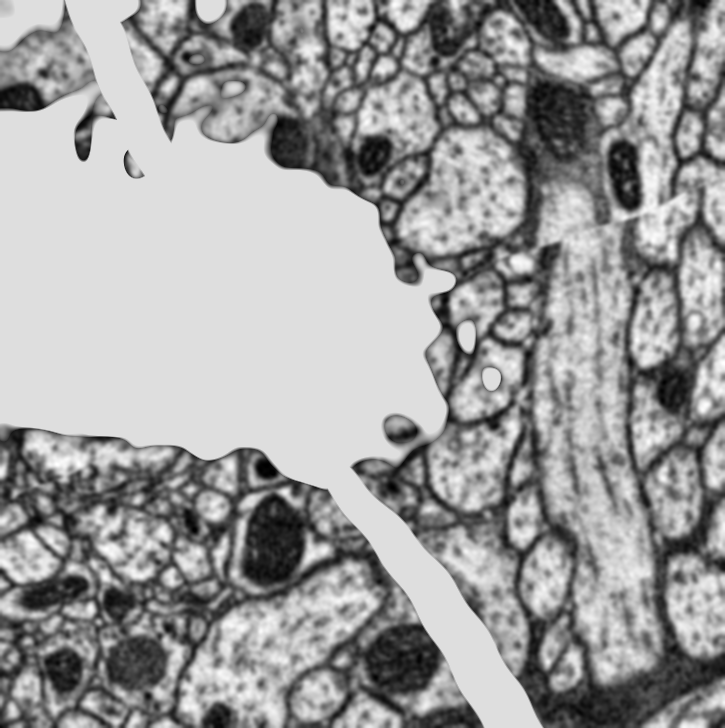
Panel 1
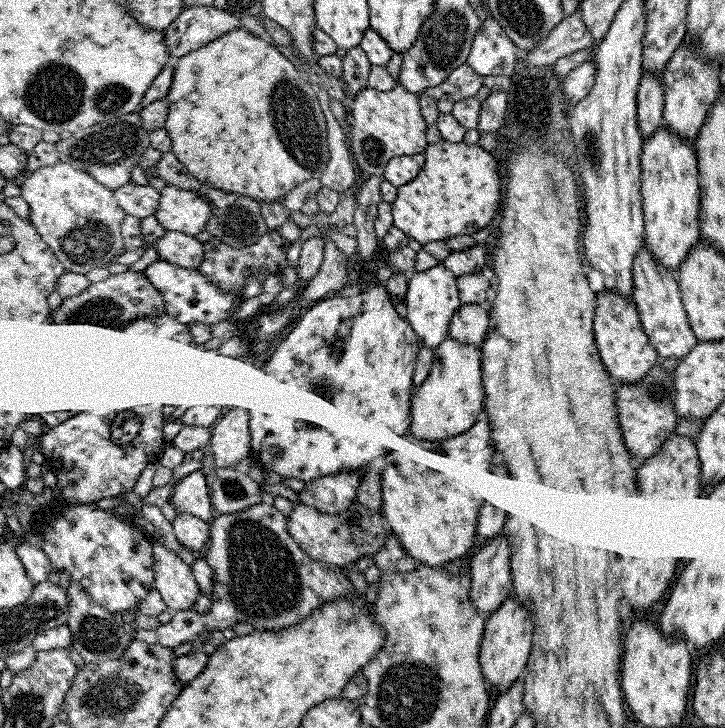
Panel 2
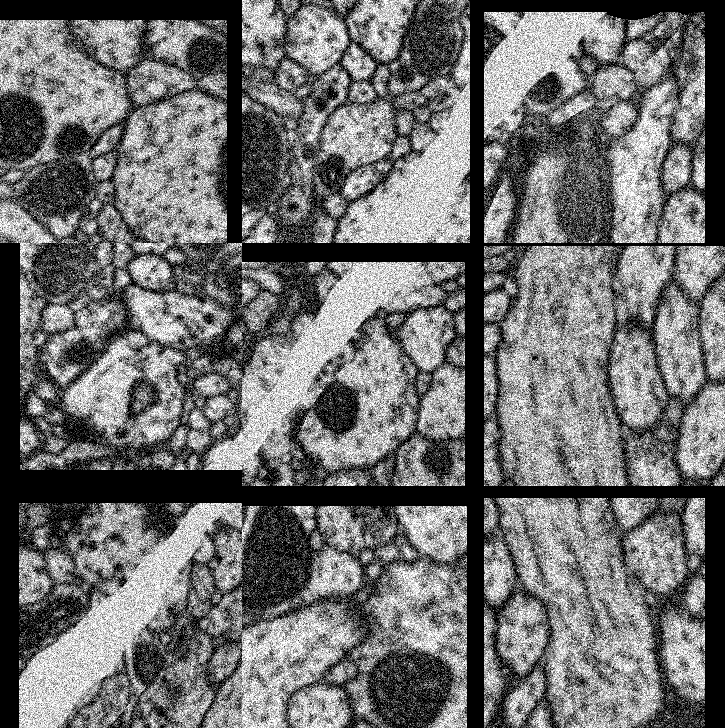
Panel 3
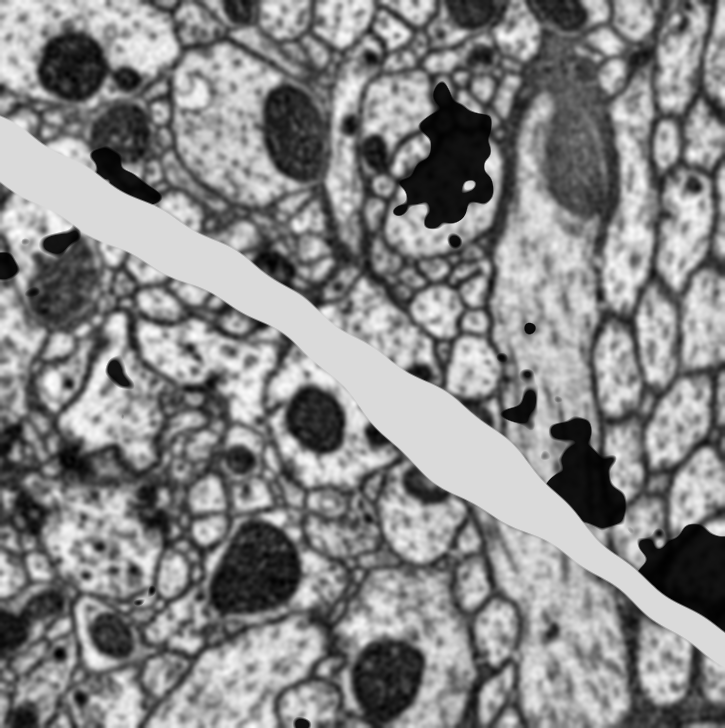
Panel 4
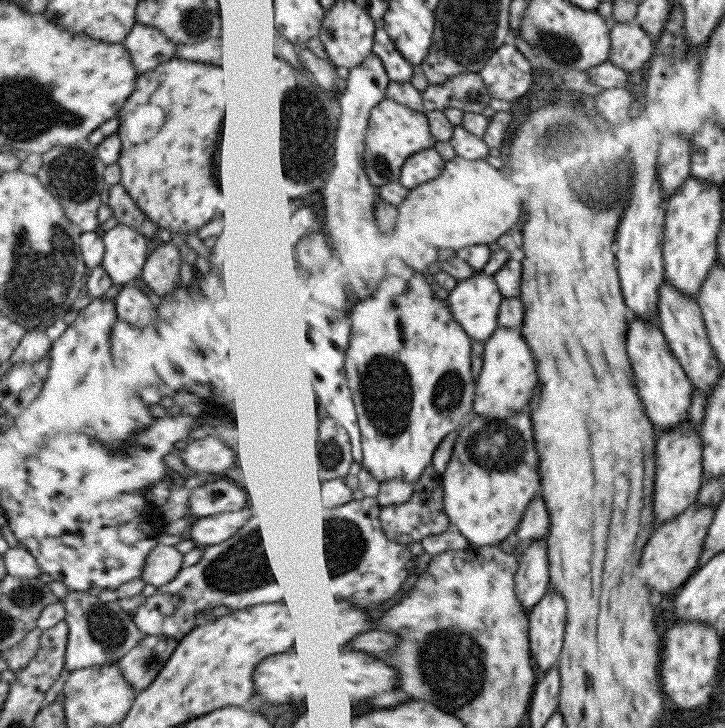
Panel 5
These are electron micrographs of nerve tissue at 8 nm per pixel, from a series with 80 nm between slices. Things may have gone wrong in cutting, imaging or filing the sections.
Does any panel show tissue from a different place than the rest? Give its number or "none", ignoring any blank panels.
none

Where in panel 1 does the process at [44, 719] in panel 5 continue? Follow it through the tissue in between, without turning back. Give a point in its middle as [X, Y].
[116, 715]

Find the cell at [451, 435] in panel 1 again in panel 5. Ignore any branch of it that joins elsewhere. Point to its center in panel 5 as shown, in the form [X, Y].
[485, 491]

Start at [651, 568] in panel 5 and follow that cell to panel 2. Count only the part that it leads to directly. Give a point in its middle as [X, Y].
[670, 477]

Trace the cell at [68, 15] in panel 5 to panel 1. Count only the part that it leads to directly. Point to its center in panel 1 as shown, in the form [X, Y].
[162, 7]

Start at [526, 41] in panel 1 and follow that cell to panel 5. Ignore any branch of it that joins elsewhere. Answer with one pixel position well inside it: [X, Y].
[508, 76]

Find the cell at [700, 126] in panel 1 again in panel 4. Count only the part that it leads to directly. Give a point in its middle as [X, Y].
[667, 140]

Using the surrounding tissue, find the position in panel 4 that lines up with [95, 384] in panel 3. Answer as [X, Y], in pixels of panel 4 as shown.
[86, 414]

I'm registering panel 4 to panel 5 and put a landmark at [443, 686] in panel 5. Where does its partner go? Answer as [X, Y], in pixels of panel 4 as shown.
[368, 704]

